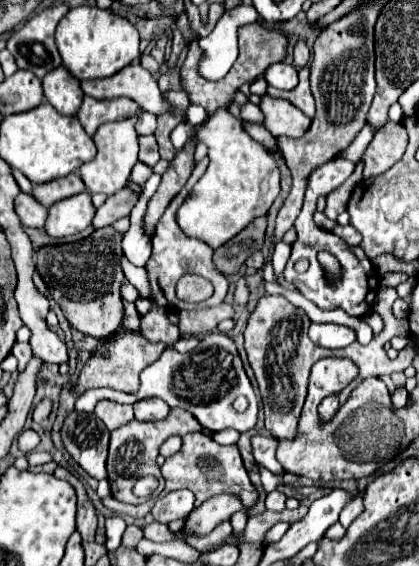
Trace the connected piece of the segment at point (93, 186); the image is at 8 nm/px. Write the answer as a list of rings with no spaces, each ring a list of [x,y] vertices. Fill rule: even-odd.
[[[141,108],[137,113],[126,119],[126,121],[116,121],[116,123],[104,123],[96,133],[94,133],[94,143],[98,147],[98,155],[90,161],[90,163],[84,163],[80,167],[80,177],[86,185],[86,189],[90,193],[106,193],[106,195],[112,195],[116,191],[120,191],[128,177],[130,177],[130,171],[132,167],[136,165],[138,161],[138,141],[136,141],[136,129],[134,125],[139,118]]]

